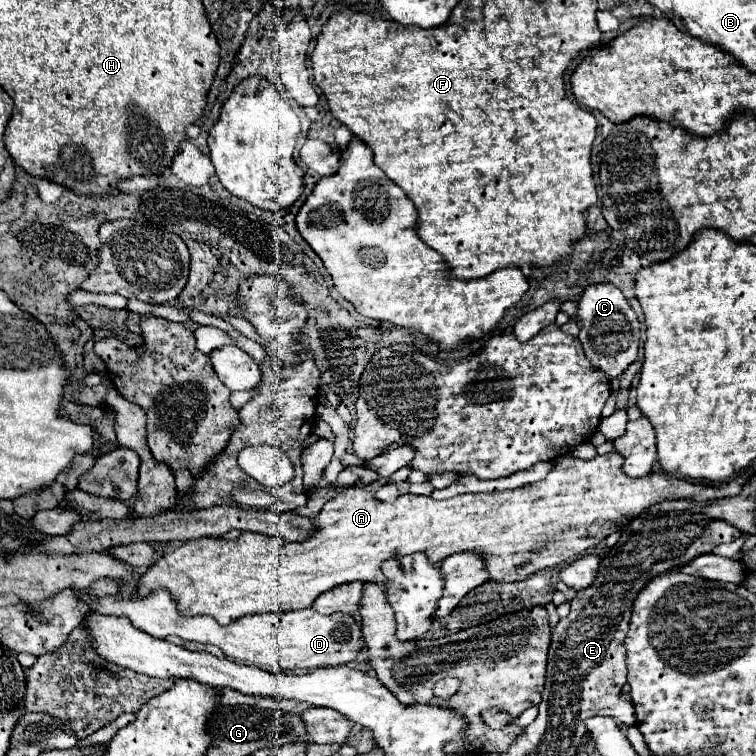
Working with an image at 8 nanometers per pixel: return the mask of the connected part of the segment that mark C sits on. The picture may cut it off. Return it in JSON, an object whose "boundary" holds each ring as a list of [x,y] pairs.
{"boundary":[[[593,284],[587,286],[579,300],[577,324],[581,328],[579,340],[583,344],[585,356],[597,368],[601,368],[609,378],[617,378],[627,370],[629,364],[637,358],[641,342],[641,324],[637,314],[629,306],[629,300],[613,284]]]}

